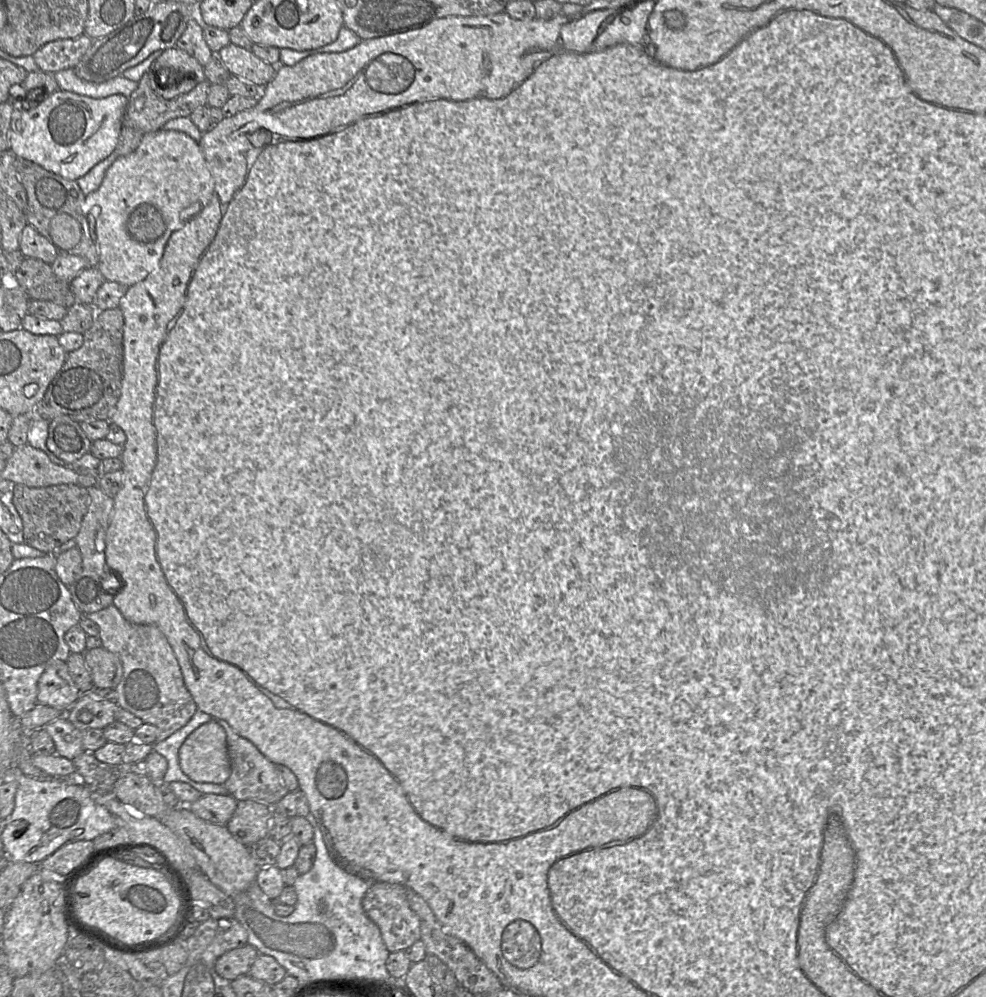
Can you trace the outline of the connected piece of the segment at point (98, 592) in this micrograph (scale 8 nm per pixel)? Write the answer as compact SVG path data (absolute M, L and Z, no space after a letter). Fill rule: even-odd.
M98 485L90 487L88 491L89 507L82 520L80 531L75 537L76 546L82 555L82 570L73 583L66 585L73 602L83 614L97 612L112 605L114 594L118 591L118 587L115 587L116 580L113 579L116 575L107 566L105 556L106 532L114 507L114 499L104 493Z

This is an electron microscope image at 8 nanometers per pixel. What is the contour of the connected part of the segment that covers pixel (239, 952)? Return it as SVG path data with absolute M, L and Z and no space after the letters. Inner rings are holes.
M250 944L227 951L215 962L216 973L226 980L233 981L247 975L259 952Z

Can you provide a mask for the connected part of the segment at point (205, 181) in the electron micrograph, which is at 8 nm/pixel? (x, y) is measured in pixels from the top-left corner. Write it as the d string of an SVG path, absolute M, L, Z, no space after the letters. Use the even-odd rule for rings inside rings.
M159 129L144 134L140 145L130 154L119 156L107 169L101 185L86 195L82 203L82 212L87 216L93 206L99 206L101 212L96 217L96 235L99 253L97 268L108 281L115 281L129 287L143 279L158 268L170 235L187 222L180 216L182 210L192 203L201 203L204 208L214 191L214 180L207 166L199 142L178 130ZM141 204L152 204L161 211L166 223L166 230L153 242L140 242L127 232L127 220L130 213Z

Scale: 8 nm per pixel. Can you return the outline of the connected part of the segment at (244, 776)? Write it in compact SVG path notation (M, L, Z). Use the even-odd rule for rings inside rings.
M212 718L224 728L231 767L230 777L223 786L236 801L256 800L265 804L275 804L289 791L281 780L277 766L268 760L249 740L238 735L224 720Z

